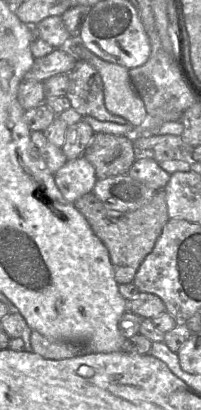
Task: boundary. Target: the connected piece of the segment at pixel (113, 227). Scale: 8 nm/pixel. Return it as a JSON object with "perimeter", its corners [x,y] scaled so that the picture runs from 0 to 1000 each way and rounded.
{"perimeter":[[[786,463],[721,502],[647,517],[537,510],[463,466],[388,483],[368,502],[428,532],[473,573],[532,602],[587,693],[662,688],[672,668],[756,612],[811,554],[846,534],[816,463]]]}

